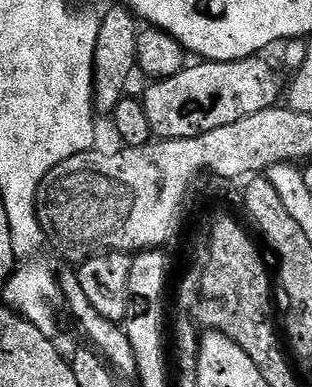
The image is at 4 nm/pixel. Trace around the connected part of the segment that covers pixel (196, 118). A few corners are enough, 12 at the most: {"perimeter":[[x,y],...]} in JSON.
{"perimeter":[[253,56],[155,81],[153,135],[192,139],[281,101]]}

